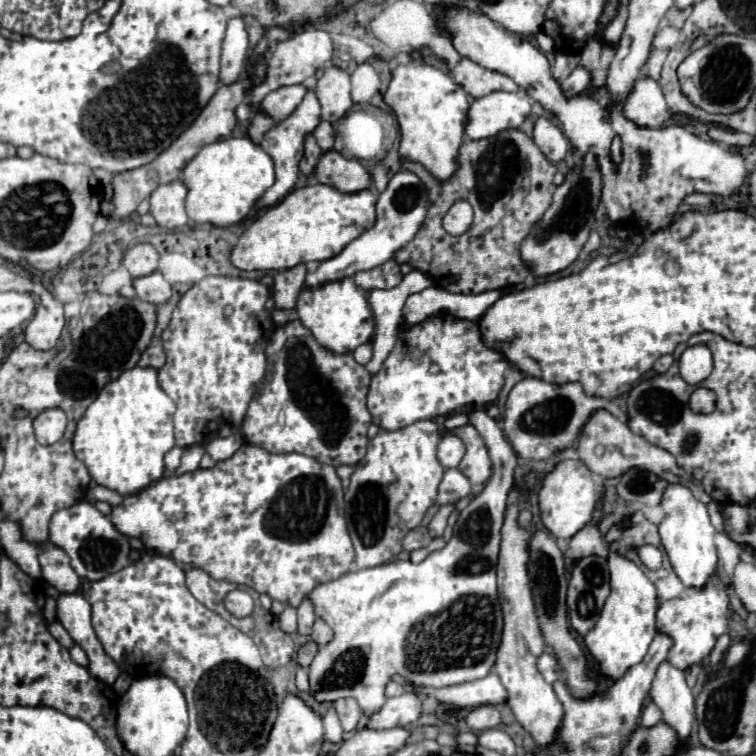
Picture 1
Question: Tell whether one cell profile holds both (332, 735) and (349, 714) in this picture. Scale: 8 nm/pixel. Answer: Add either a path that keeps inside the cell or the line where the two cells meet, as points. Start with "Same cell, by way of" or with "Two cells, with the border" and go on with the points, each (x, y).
Two cells, with the border (331, 707), (333, 707), (333, 709), (337, 712), (342, 728), (345, 730), (345, 732)

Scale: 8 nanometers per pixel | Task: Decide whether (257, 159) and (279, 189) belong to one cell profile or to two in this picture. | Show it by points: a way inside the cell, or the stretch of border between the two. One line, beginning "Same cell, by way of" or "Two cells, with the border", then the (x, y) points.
Two cells, with the border (247, 220), (248, 214), (256, 205), (256, 202), (275, 182), (275, 168), (272, 158), (259, 145)

